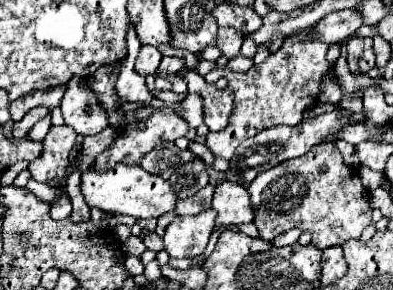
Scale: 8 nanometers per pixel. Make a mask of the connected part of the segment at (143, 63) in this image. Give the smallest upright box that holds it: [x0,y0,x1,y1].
[135,46,161,76]

